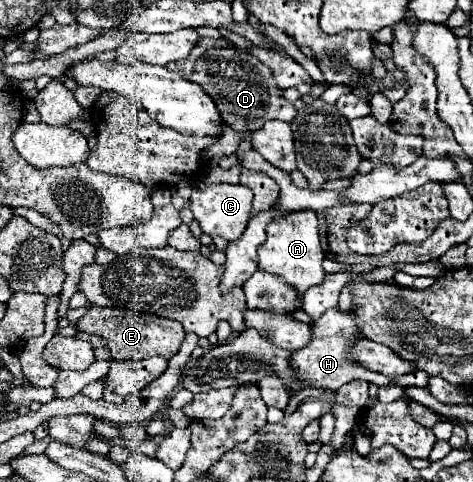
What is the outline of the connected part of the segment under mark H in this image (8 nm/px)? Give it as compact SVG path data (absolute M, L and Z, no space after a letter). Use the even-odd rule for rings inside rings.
M339 308L327 310L317 322L313 322L313 340L303 350L295 350L291 358L291 366L297 368L299 372L297 376L301 380L311 382L317 388L339 390L341 386L357 378L373 382L378 387L391 384L391 380L383 374L363 370L363 366L355 366L355 362L351 362L351 342L355 342L355 338L365 338L365 336L361 334L359 326L355 326L355 314L351 314L351 308L349 310L339 310Z

